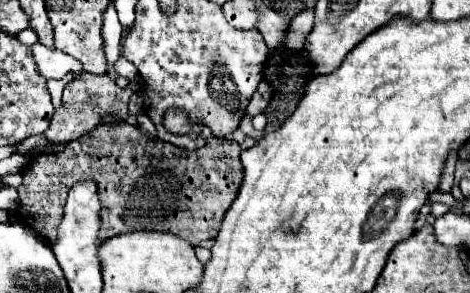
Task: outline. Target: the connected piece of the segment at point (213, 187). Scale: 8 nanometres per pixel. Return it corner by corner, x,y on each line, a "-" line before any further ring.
119,123
117,127
99,125
93,131
89,131
89,135
83,135
81,139
67,143
63,153
39,153
27,163
27,167
21,173
23,183
17,187
19,203
21,203
19,215
29,229
37,231
41,237
53,243
53,239
57,239
57,229
63,219
63,207
65,207
69,189
75,183
91,179
97,185
97,193
101,201
101,213
99,213
101,229
97,235
99,241
111,239
121,233
131,233
131,231
163,231
163,233
173,233
189,241
191,245
199,245
205,239
217,237
221,221
241,189
243,165
241,165
239,153
241,153
241,147
235,141
215,139
213,135
207,137
205,147
187,151
171,143
163,143
159,139
149,141
139,127
133,127
129,123

